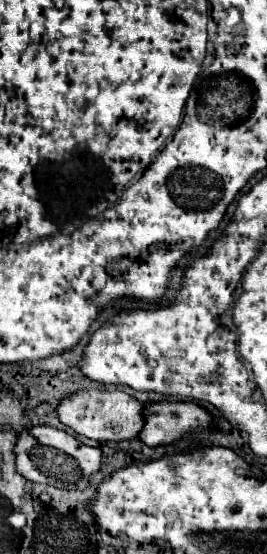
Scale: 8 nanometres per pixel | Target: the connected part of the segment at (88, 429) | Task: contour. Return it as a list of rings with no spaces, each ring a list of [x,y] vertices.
[[[82,388],[76,394],[64,398],[58,408],[58,418],[64,426],[76,434],[94,438],[94,440],[132,440],[144,426],[142,404],[126,392],[120,390],[100,390],[100,388]]]

